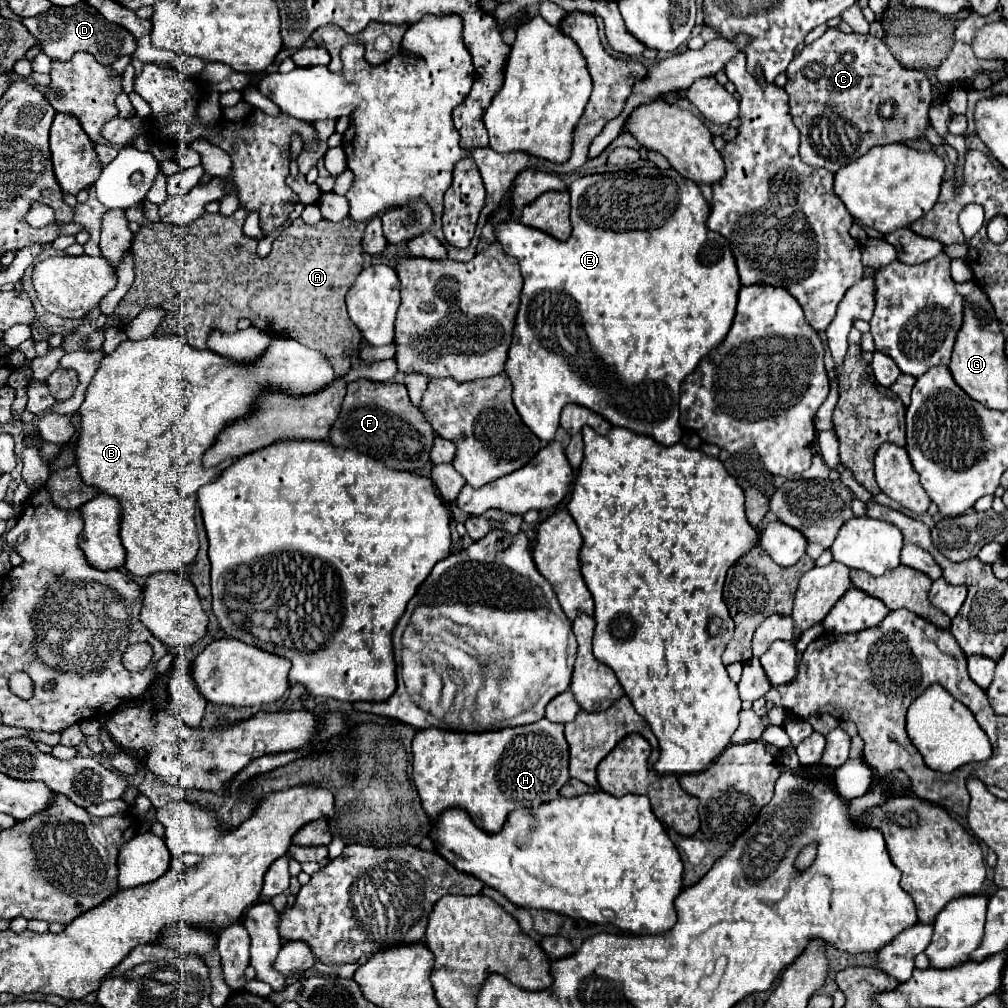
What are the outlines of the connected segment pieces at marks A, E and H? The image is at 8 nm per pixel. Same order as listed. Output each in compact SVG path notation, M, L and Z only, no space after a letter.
M238 208L232 216L220 216L220 214L202 214L198 220L194 220L190 226L174 226L174 224L166 224L166 222L156 222L156 224L146 224L146 226L140 226L140 230L136 232L134 240L132 240L132 256L134 256L134 272L136 272L136 278L130 286L130 290L126 292L126 296L120 300L120 304L116 306L116 310L108 316L106 320L106 326L112 326L112 328L126 328L144 308L162 308L164 310L164 318L158 326L158 332L156 336L164 336L164 334L178 334L182 340L186 340L186 344L190 344L192 348L200 348L204 350L206 348L206 340L208 336L218 330L218 332L236 332L236 324L240 318L248 318L252 322L254 328L260 328L262 332L266 334L282 334L282 336L288 336L288 338L294 338L298 340L300 344L304 346L310 346L314 350L320 350L328 356L328 360L332 362L334 370L336 370L336 376L344 376L352 362L350 362L350 354L354 354L354 350L360 346L362 342L362 336L358 332L358 328L352 324L352 320L348 318L348 312L346 312L346 304L344 304L344 296L346 292L350 290L350 286L354 284L354 280L358 278L360 270L362 270L362 248L360 248L360 240L362 240L362 232L364 232L364 224L362 222L354 222L350 218L344 218L342 222L330 222L330 220L320 220L318 224L306 224L302 218L294 220L292 224L284 226L280 236L274 240L274 246L272 246L272 252L266 256L266 258L258 258L256 256L256 244L258 240L256 238L248 238L242 234L242 226L244 226L244 220L246 220L246 210L244 208Z
M646 166L636 172L614 172L614 174L594 174L594 176L584 176L572 182L568 188L570 200L572 200L572 236L566 242L552 240L552 236L536 230L536 228L526 228L520 222L506 220L500 222L494 228L494 236L500 242L502 250L508 256L514 256L520 264L520 272L524 278L524 288L520 294L520 306L518 314L514 320L514 332L512 332L512 344L508 350L508 360L506 360L506 374L512 382L512 402L522 418L522 422L542 440L550 442L558 430L560 422L560 410L574 402L580 406L590 408L592 412L598 412L602 418L606 418L612 426L622 426L628 428L636 434L650 436L662 446L672 446L680 442L682 428L678 424L678 396L680 396L680 382L686 378L686 374L694 372L698 366L698 360L702 360L712 348L720 344L720 340L726 338L726 332L730 330L734 312L736 312L736 300L740 292L740 280L738 280L738 270L734 264L734 256L728 248L728 242L722 234L710 232L706 228L706 220L710 214L710 206L704 200L700 188L680 176L674 168L670 170L660 170L656 166Z
M546 718L528 726L470 734L420 730L412 740L412 756L412 776L430 820L450 806L460 806L486 832L498 832L506 816L518 808L536 808L558 798L560 788L570 780L564 726Z

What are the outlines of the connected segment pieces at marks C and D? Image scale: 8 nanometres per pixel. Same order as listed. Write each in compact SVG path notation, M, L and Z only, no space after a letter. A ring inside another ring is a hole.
M828 28L822 38L804 46L804 50L794 56L786 70L786 78L784 90L790 96L790 116L800 130L800 156L814 168L836 172L872 146L920 138L930 124L928 110L932 104L932 88L926 74L900 66L886 44L870 34L842 34L838 28ZM886 102L894 104L894 114L888 118L880 114Z
M78 2L68 8L52 6L34 18L24 18L22 24L38 40L42 52L52 60L68 62L76 52L90 52L100 64L112 64L118 56L132 56L132 52L136 50L134 36L128 30L122 30L120 26L112 30L114 26L108 24L106 28L106 20L88 2Z

